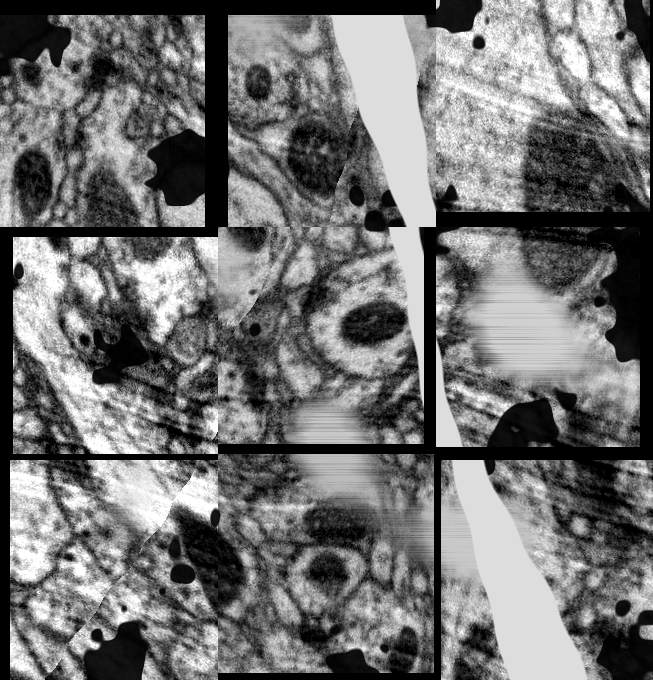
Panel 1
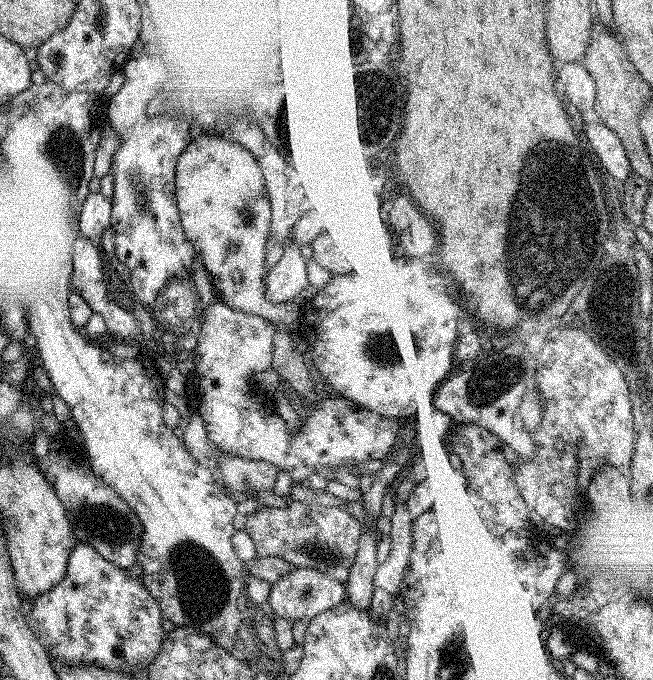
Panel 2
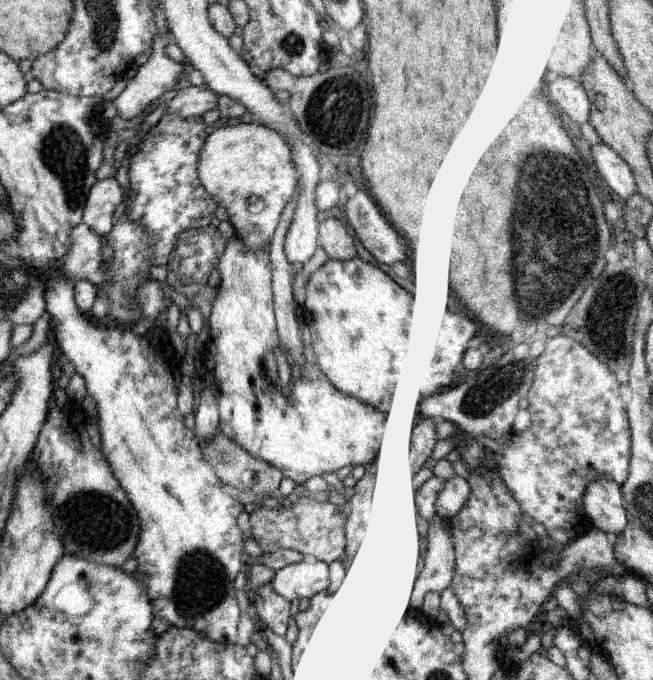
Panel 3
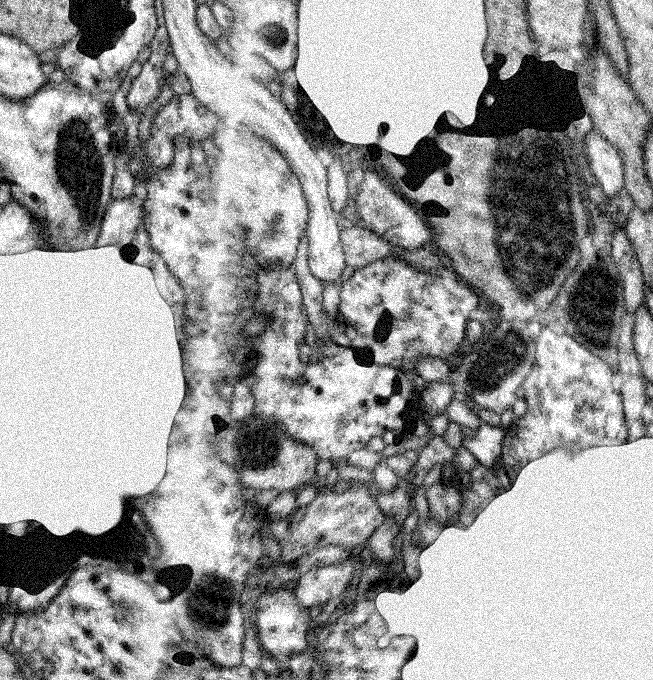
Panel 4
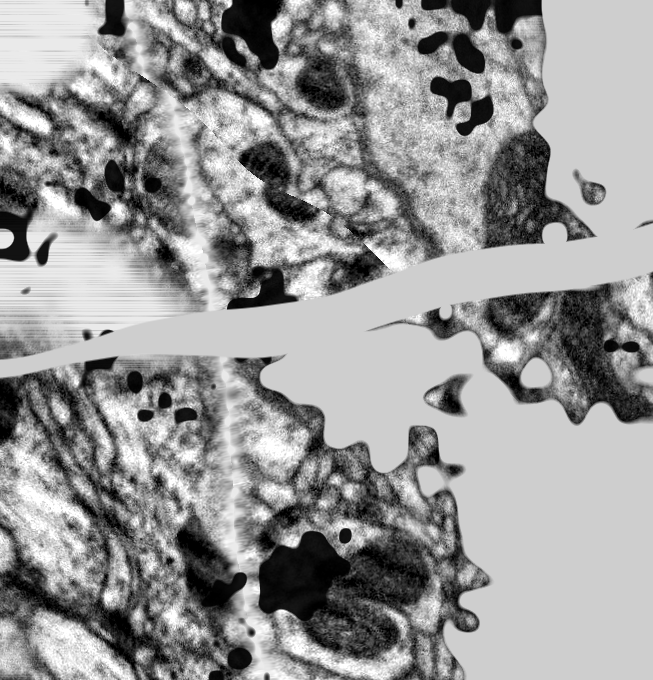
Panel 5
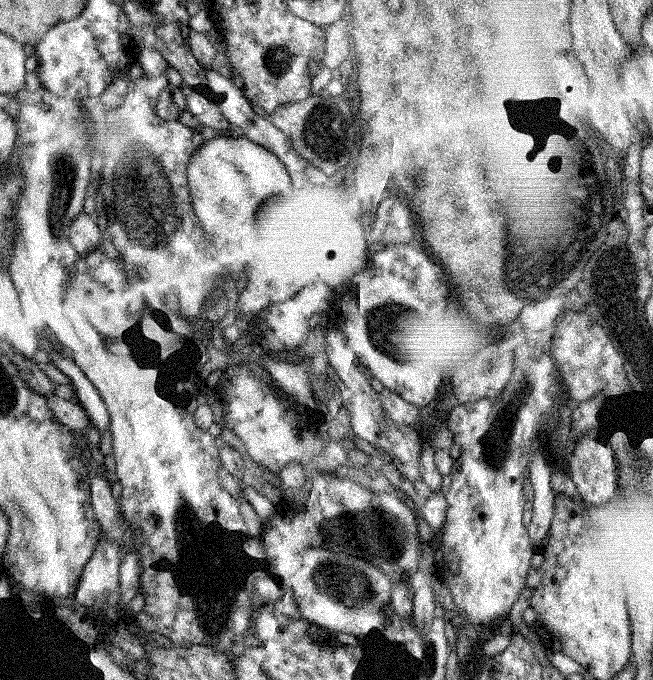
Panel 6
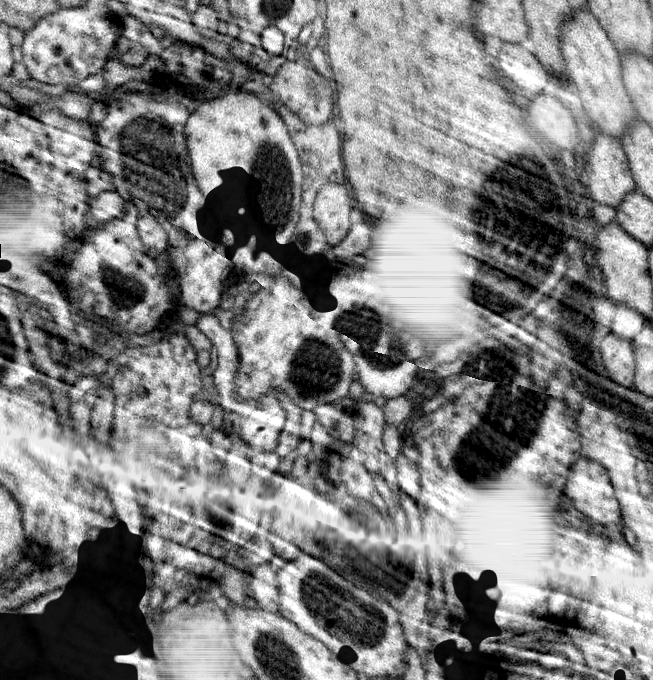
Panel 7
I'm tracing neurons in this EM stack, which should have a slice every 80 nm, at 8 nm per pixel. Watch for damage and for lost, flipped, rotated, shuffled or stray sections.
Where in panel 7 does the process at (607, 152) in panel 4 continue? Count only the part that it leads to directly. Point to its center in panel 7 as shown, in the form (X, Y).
(548, 115)

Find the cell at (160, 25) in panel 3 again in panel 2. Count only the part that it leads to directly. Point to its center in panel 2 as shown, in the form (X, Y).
(148, 233)

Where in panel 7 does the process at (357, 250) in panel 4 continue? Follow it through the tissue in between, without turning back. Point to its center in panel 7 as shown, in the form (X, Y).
(331, 209)

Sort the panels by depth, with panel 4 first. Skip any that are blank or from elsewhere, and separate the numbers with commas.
4, 3, 2, 1, 6, 5, 7

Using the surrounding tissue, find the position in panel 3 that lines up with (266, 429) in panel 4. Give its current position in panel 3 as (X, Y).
(231, 438)

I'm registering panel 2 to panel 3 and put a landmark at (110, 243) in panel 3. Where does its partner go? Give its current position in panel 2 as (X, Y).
(103, 266)

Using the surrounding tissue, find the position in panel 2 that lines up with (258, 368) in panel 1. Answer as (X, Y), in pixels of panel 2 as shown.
(261, 386)

